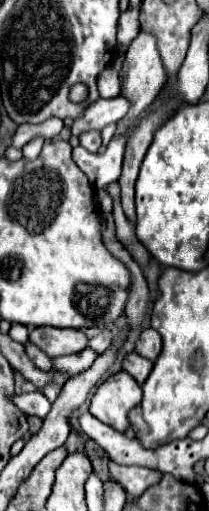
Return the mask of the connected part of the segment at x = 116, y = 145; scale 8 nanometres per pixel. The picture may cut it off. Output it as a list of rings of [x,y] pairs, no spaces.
[[[152,107],[144,109],[136,121],[132,121],[132,125],[126,129],[124,135],[120,137],[114,137],[104,155],[98,155],[98,153],[90,153],[86,151],[84,147],[74,147],[72,151],[72,159],[74,163],[80,167],[80,170],[92,181],[94,187],[104,187],[112,181],[118,181],[120,173],[122,173],[122,159],[124,159],[124,151],[126,151],[126,141],[128,137],[138,129],[138,125],[142,123],[144,117],[148,117],[152,113]]]

